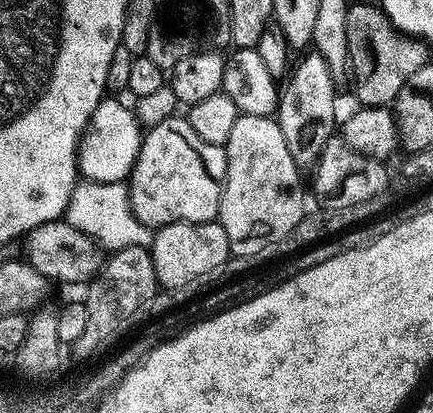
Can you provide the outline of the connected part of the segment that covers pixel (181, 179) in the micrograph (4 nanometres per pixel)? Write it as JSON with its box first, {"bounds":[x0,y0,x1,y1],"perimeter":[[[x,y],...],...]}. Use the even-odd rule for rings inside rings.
{"bounds":[127,118,225,227],"perimeter":[[[188,118],[181,119],[161,119],[153,128],[144,132],[141,140],[141,151],[137,154],[137,160],[133,166],[127,180],[129,188],[129,200],[131,207],[135,213],[135,217],[139,217],[139,221],[143,221],[143,225],[152,227],[165,227],[168,223],[211,223],[218,218],[221,209],[221,189],[225,186],[225,149],[224,147],[216,147],[207,141],[203,141],[203,137],[199,137],[199,133],[195,133],[195,129],[191,129]]]}

